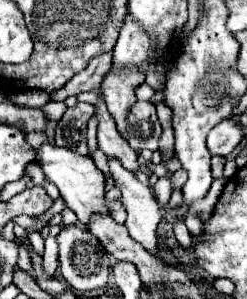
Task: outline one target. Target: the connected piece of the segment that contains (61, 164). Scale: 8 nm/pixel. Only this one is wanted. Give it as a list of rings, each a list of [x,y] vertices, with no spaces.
[[[43,144],[37,150],[37,158],[41,160],[41,168],[45,172],[45,178],[51,180],[59,188],[67,206],[77,214],[81,224],[91,220],[91,216],[101,216],[101,214],[109,216],[111,214],[105,204],[105,174],[93,164],[93,160],[89,156],[81,156],[81,154],[71,152],[67,148]]]

